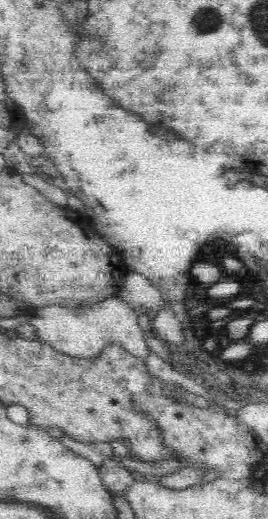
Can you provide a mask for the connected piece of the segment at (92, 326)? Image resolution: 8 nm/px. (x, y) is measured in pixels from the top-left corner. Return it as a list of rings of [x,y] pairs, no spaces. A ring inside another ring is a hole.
[[[118,295],[107,296],[101,302],[79,310],[47,306],[35,311],[32,317],[26,319],[35,327],[37,338],[49,343],[63,354],[79,358],[97,358],[105,350],[105,346],[116,342],[116,344],[122,344],[123,350],[141,360],[146,361],[149,356],[149,347],[145,343],[143,330],[137,323],[140,313],[133,307],[129,307]]]

